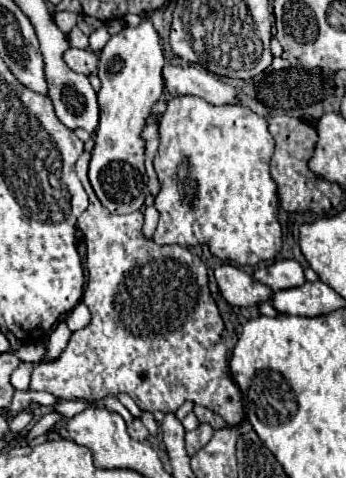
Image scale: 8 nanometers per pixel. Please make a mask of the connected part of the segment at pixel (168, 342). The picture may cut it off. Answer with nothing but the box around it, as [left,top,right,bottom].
[31,153,245,425]

